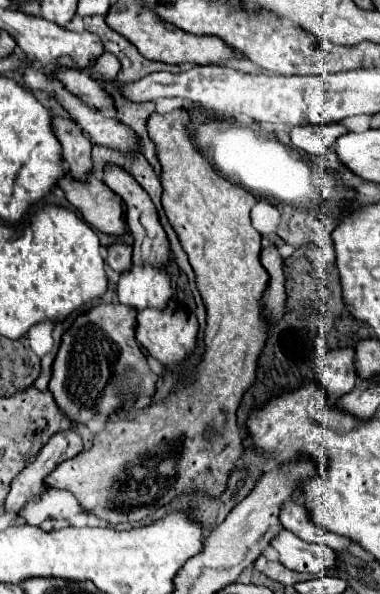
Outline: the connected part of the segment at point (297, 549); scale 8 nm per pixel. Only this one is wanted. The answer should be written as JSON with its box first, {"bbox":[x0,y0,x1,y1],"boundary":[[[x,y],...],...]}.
{"bbox":[271,529,335,573],"boundary":[[[281,529],[271,541],[271,547],[279,553],[277,561],[291,571],[299,573],[321,573],[323,569],[335,567],[335,551],[325,545],[313,545],[297,539],[297,535]]]}

